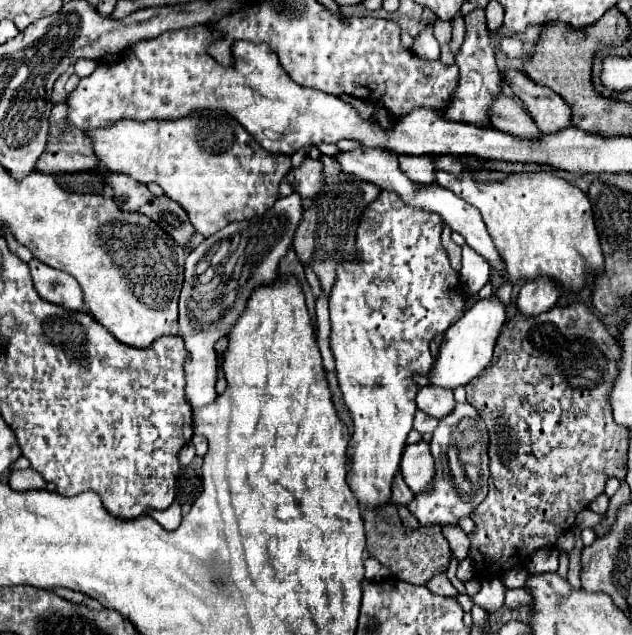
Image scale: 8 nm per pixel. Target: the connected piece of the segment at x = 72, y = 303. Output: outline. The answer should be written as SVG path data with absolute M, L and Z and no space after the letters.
M32 258L32 262L28 262L28 266L30 266L30 276L34 282L34 288L40 294L40 298L44 298L52 304L60 304L70 310L88 312L88 308L82 302L82 290L80 290L80 284L76 282L76 278L72 278L70 274L66 274L62 270L54 270L36 258Z

